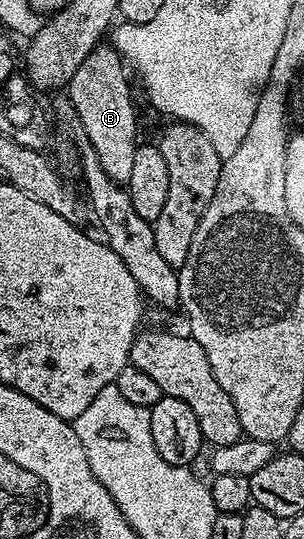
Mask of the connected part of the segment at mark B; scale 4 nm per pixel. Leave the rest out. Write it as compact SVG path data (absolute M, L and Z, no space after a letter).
M100 45L91 50L85 61L81 61L81 69L73 73L69 84L71 104L73 109L77 109L77 117L81 117L81 125L85 125L85 137L89 137L89 142L97 151L101 169L121 184L126 184L130 177L137 146L135 103L131 100L131 87L127 84L126 74L123 58L114 47Z

